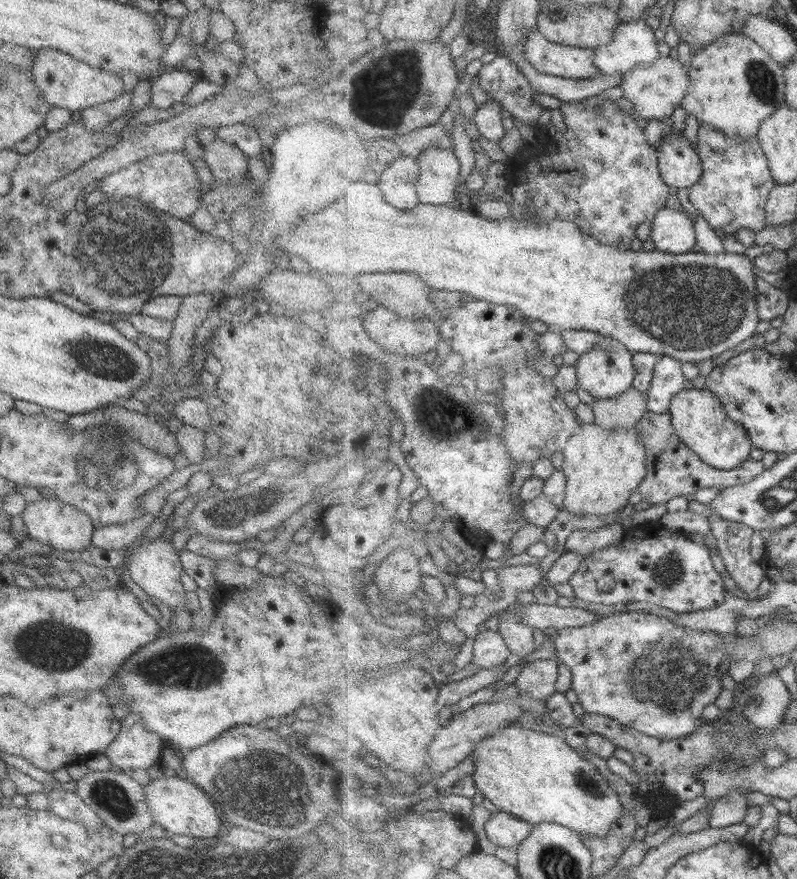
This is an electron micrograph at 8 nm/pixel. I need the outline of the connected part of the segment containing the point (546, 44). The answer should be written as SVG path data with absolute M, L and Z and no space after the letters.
M539 30L527 36L525 59L543 74L553 78L587 80L602 72L593 63L593 48L579 48L550 42Z

